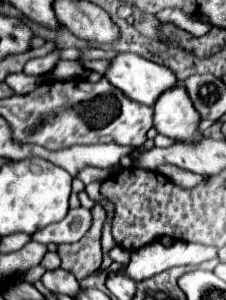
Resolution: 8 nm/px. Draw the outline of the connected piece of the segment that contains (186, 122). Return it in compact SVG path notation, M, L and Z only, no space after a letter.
M177 84L165 90L153 104L153 126L177 142L197 142L203 136L197 132L199 114L191 104L185 86Z

